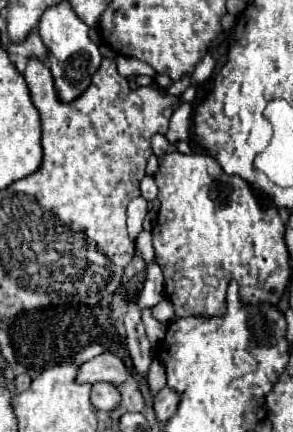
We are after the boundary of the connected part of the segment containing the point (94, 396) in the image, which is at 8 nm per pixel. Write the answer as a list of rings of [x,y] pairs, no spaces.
[[[96,382],[96,384],[92,384],[90,402],[98,410],[112,410],[120,404],[120,392],[108,382]]]

